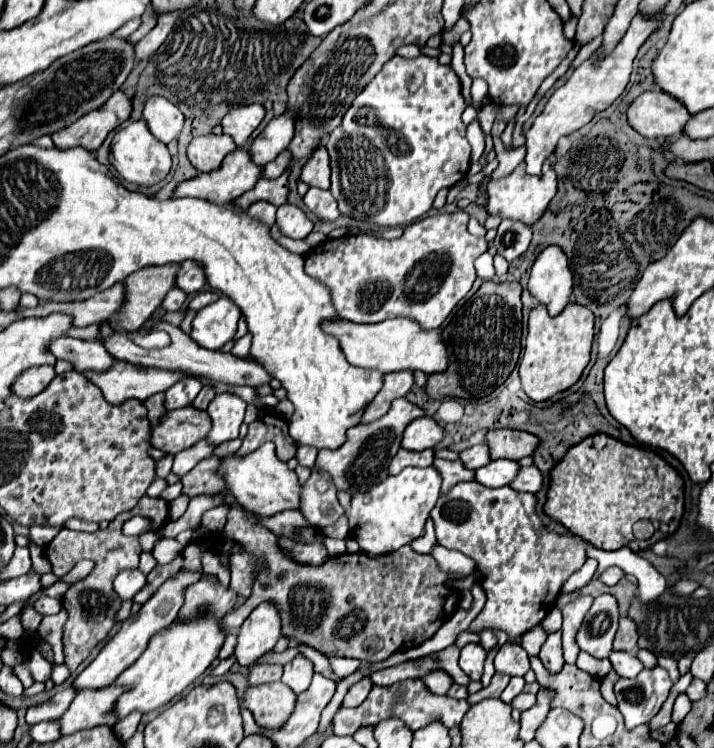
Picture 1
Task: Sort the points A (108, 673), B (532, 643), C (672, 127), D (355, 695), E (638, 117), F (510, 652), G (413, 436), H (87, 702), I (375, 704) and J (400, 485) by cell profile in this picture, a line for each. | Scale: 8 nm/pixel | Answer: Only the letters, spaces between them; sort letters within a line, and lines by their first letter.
A
B
C E
D
F
G
H
I
J

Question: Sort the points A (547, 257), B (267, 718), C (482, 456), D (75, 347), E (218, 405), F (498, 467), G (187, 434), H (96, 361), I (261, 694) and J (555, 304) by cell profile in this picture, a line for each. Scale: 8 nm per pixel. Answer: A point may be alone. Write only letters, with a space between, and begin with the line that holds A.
A J
B I
C
D H
E
F
G

